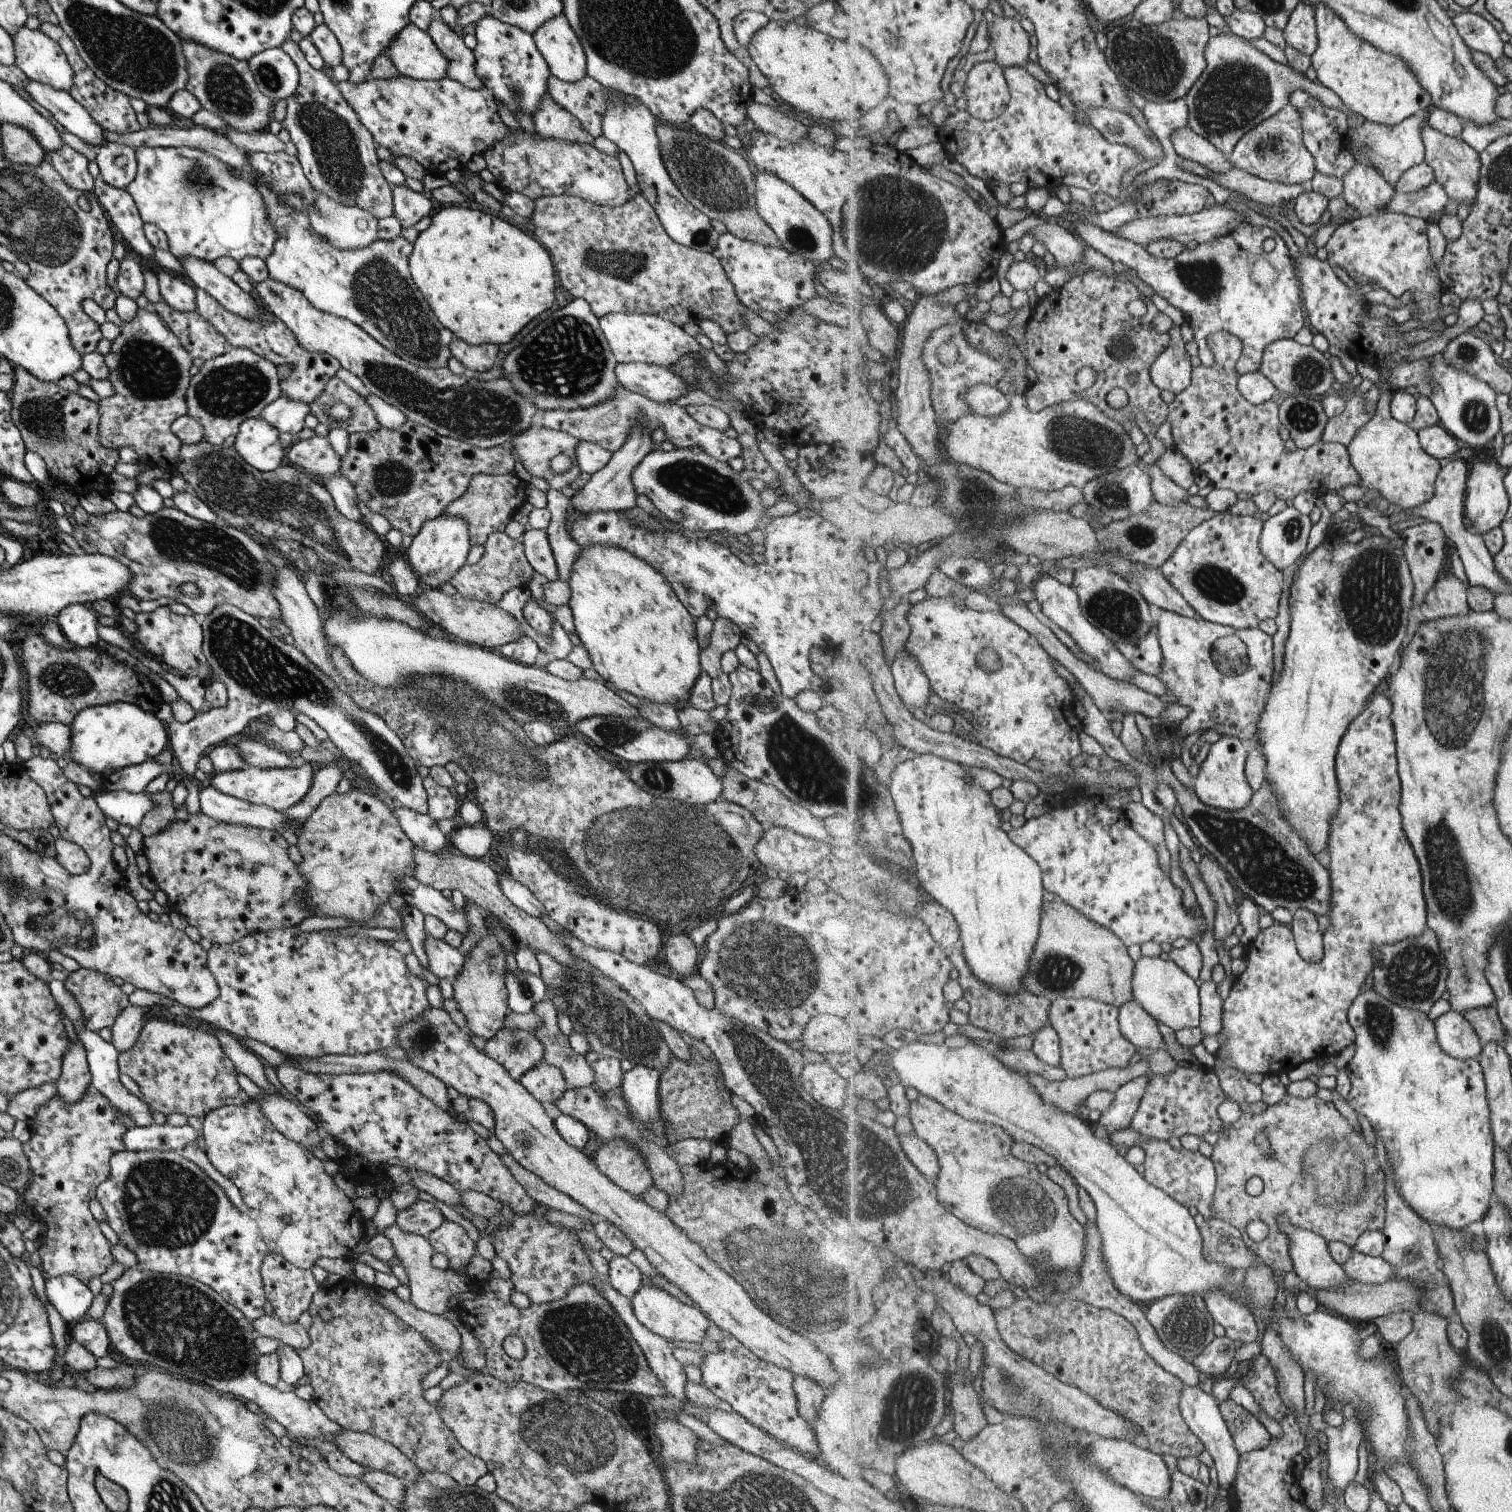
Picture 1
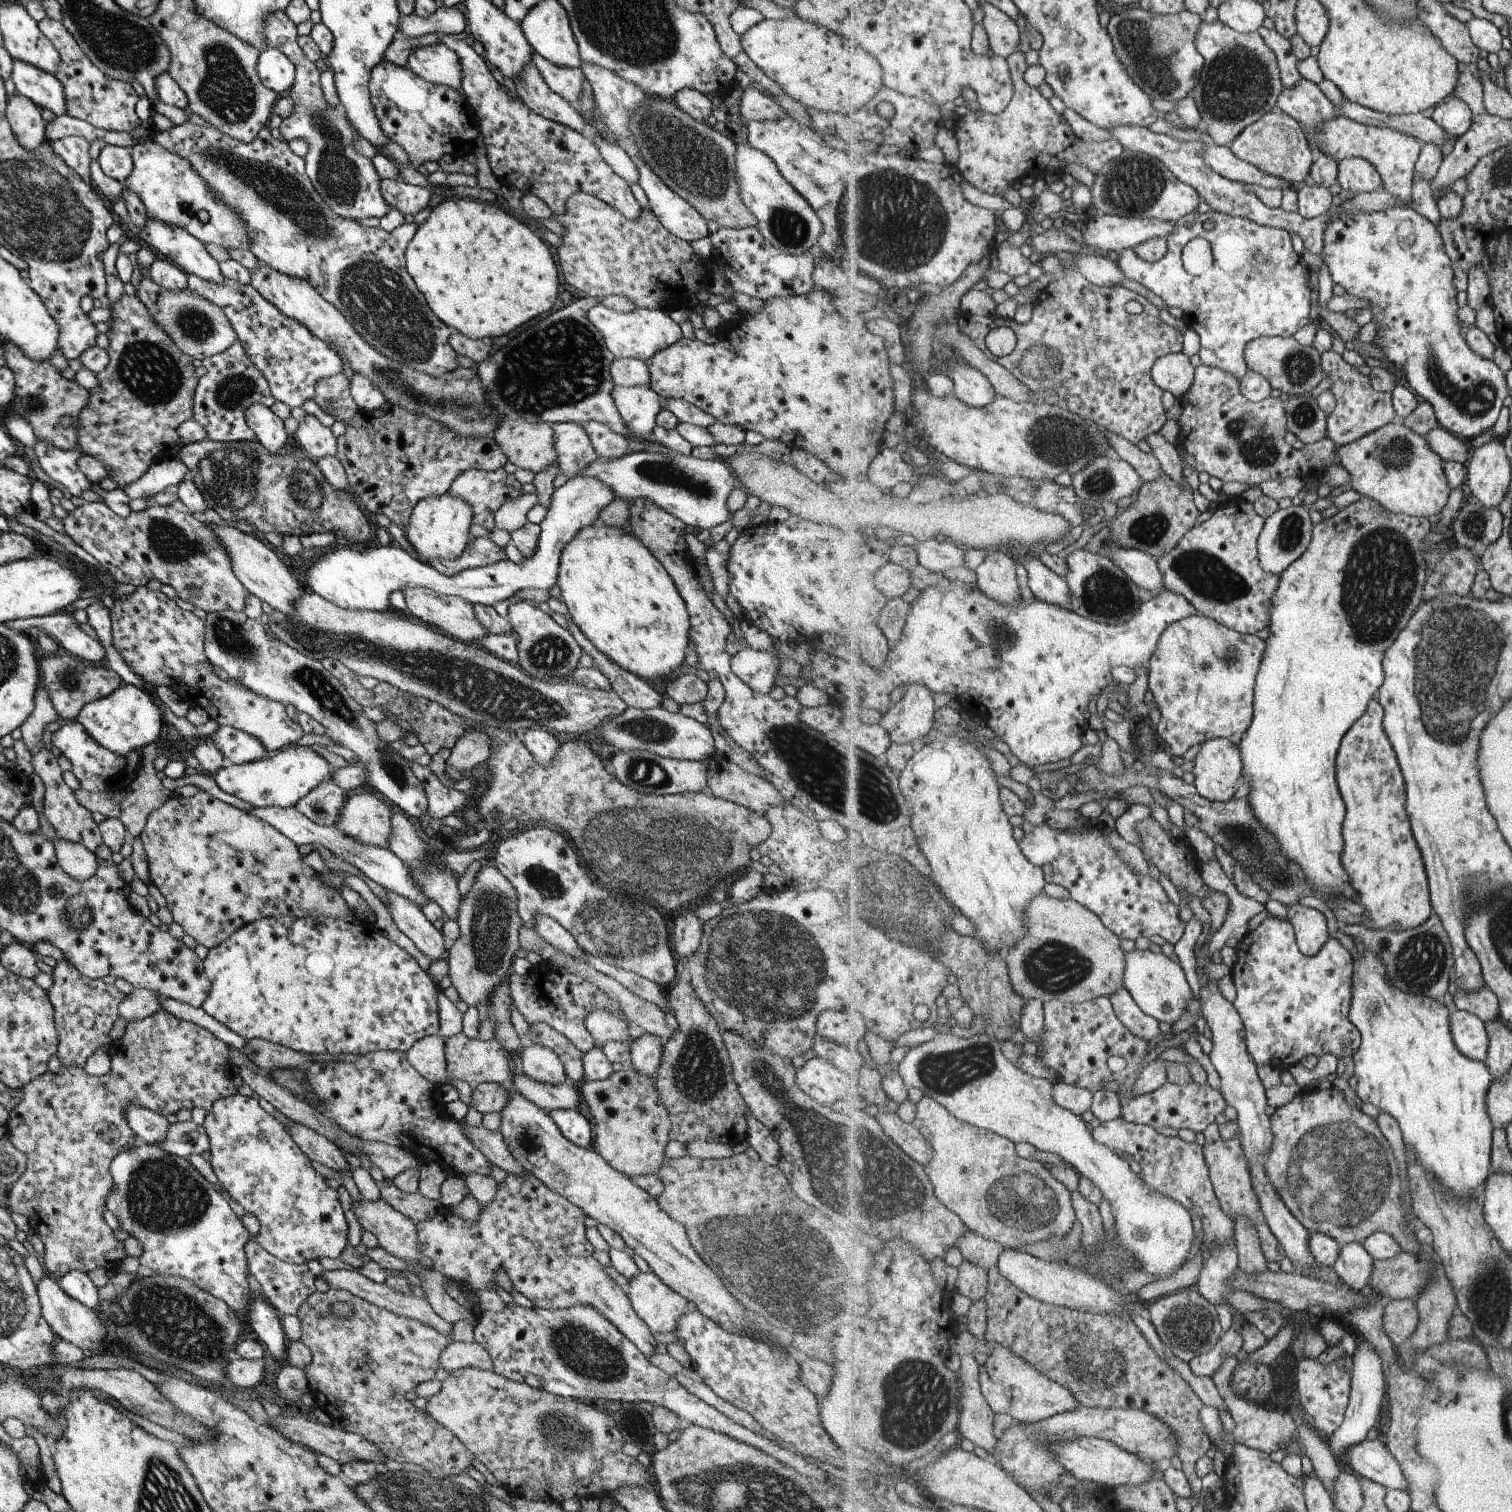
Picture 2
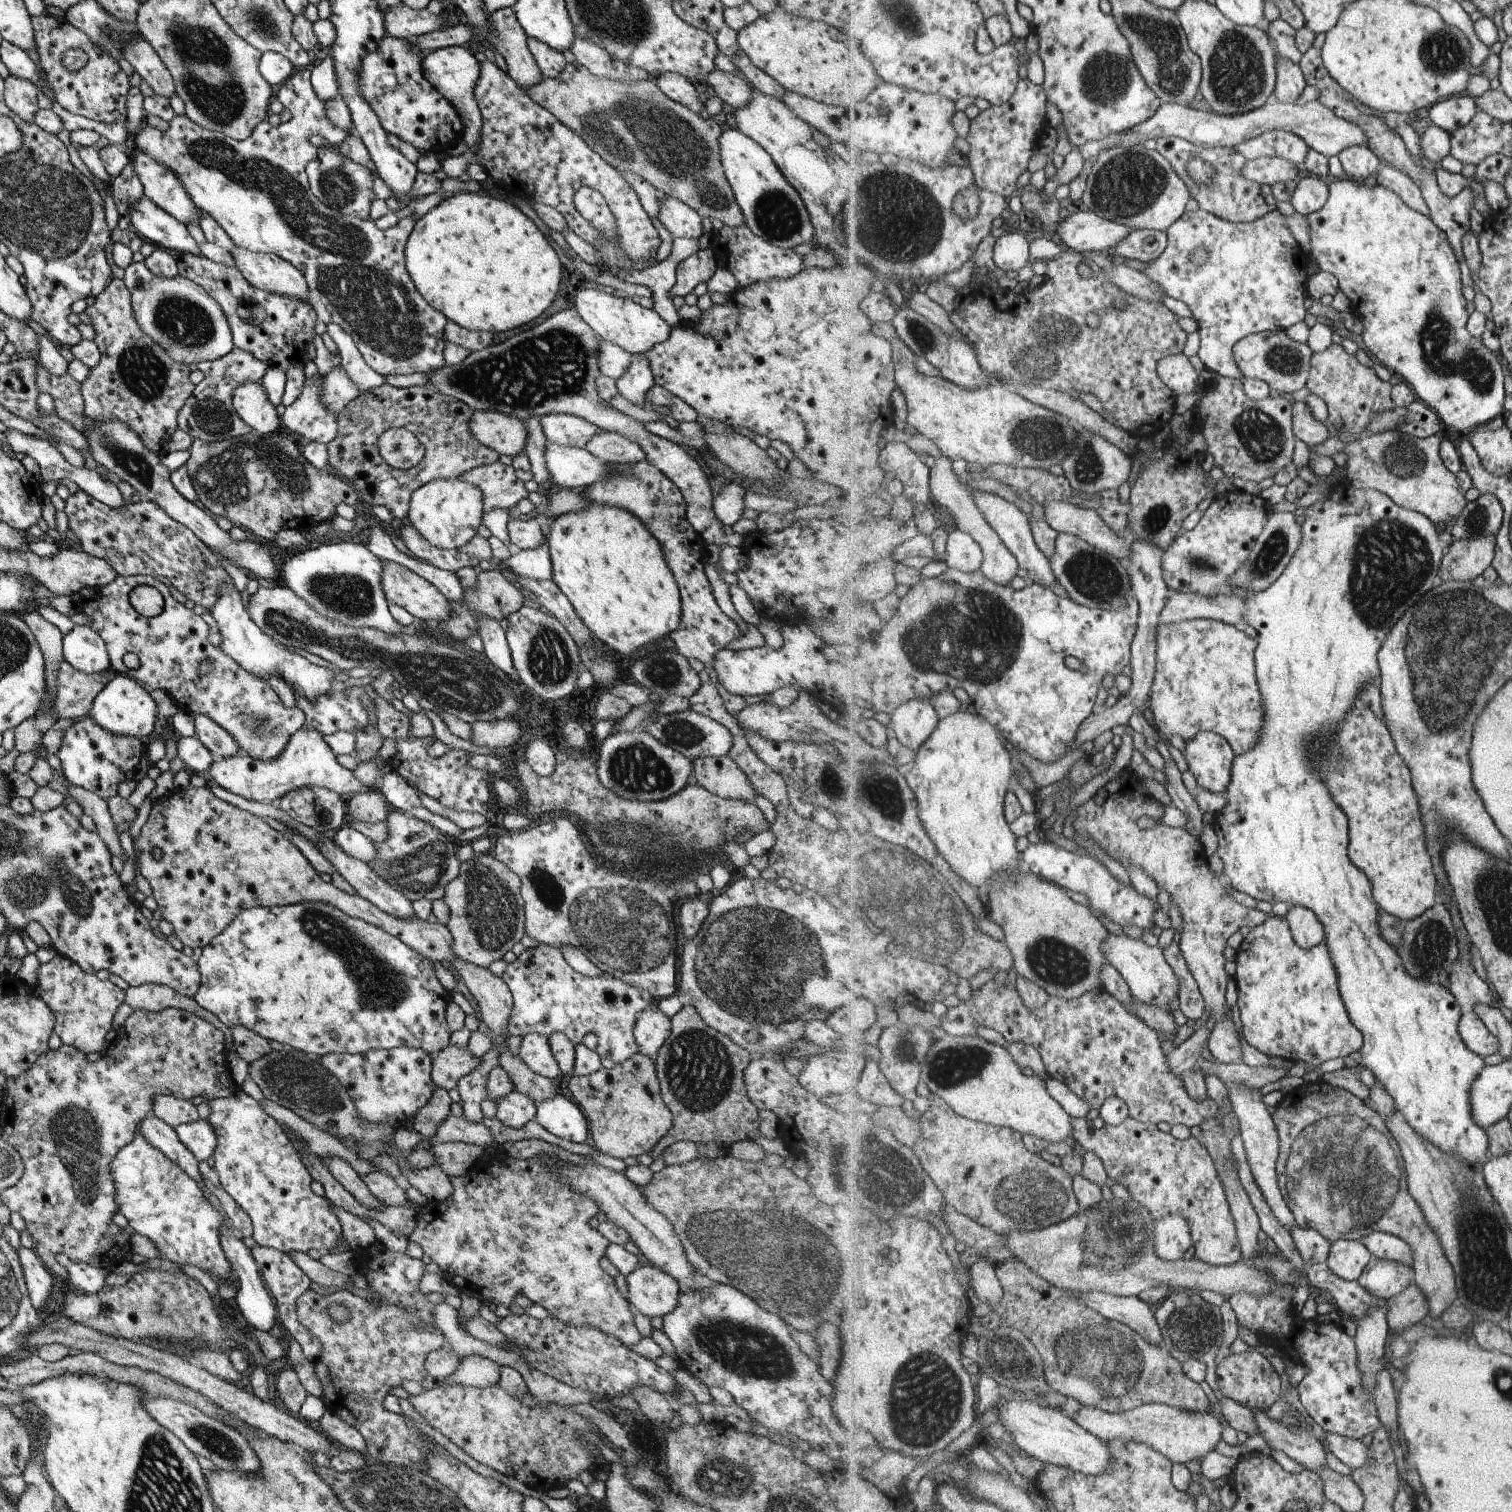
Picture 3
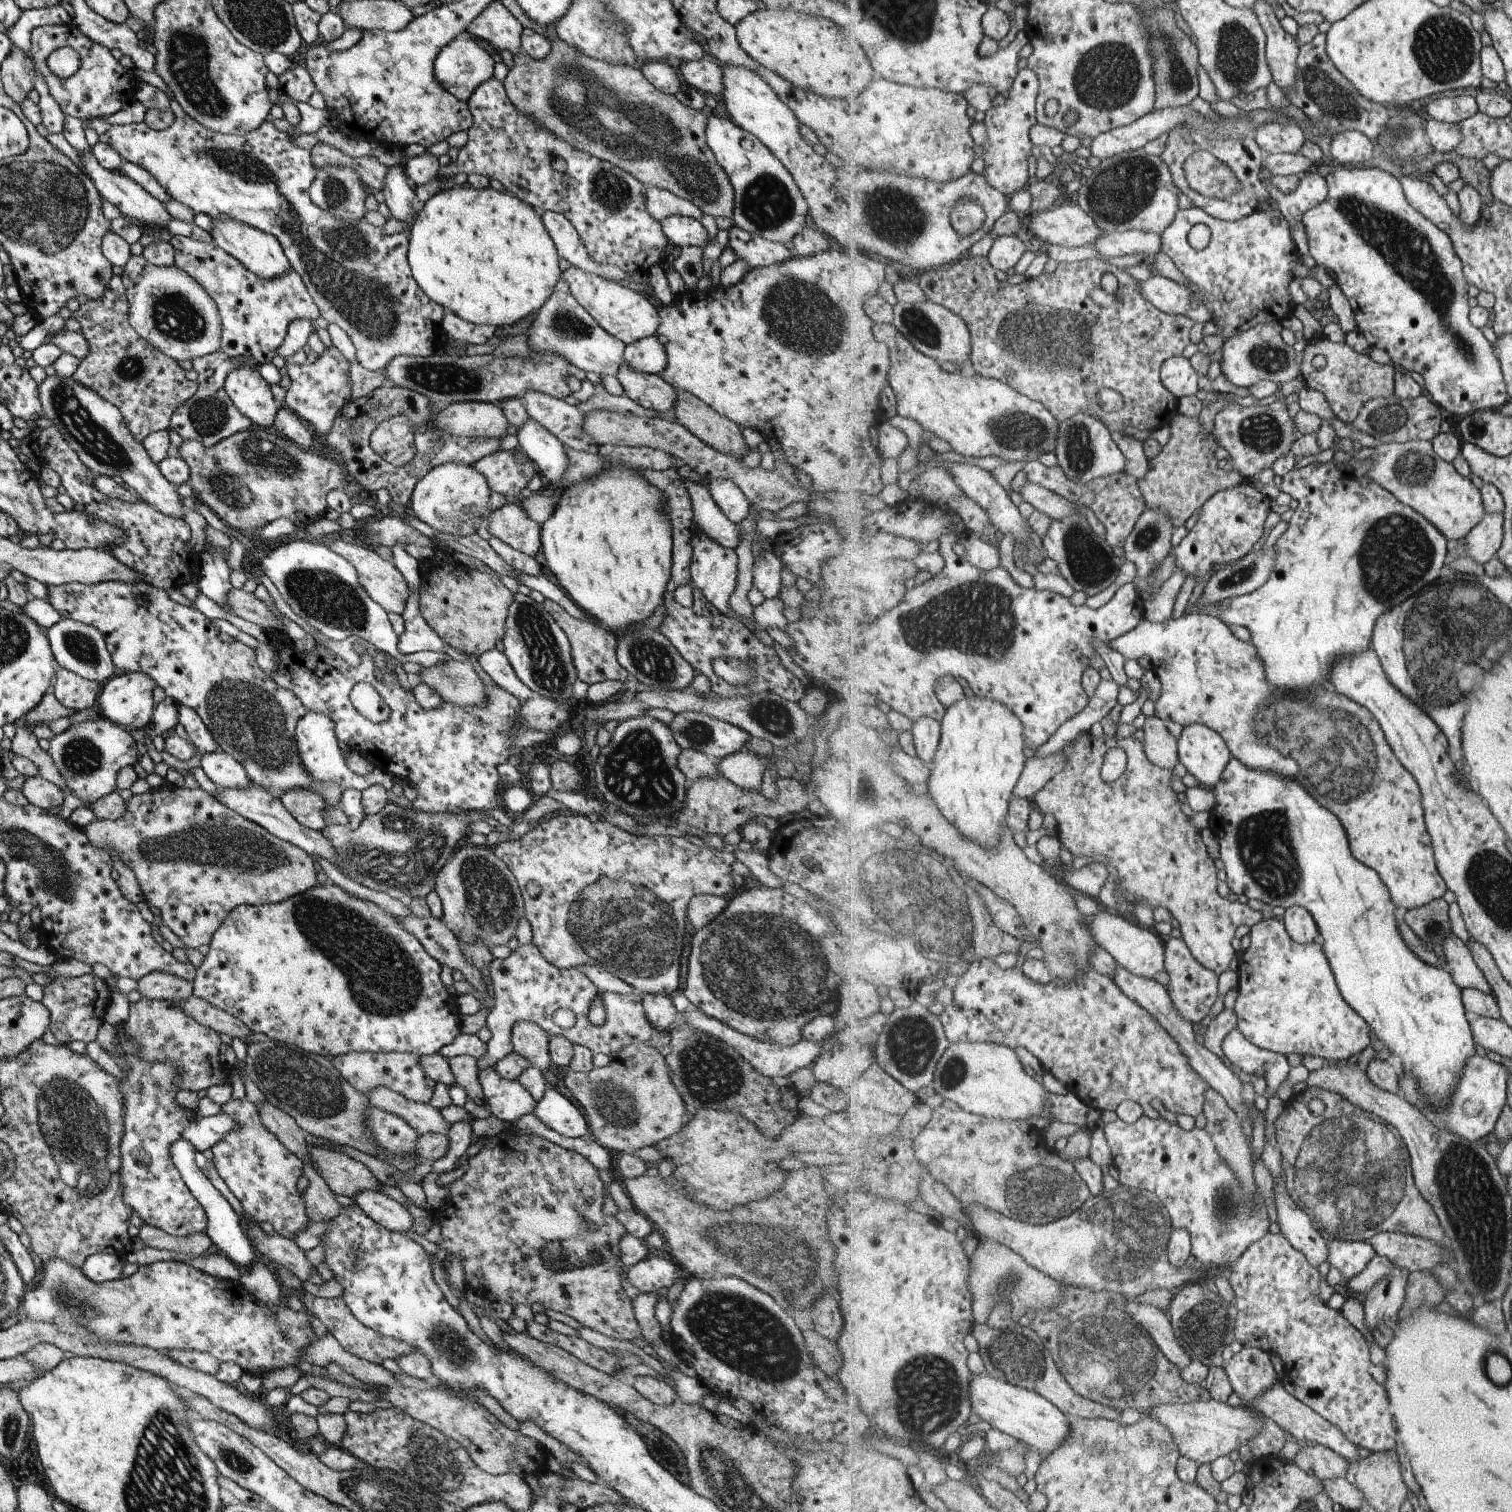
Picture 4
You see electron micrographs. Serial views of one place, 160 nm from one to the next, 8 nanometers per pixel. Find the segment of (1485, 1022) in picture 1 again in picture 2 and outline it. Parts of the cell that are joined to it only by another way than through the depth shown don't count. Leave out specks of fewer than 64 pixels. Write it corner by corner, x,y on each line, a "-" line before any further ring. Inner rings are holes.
1486,984
1478,991
1458,989
1453,996
1453,1001
1457,1008
1471,1011
1485,1022
1495,1020
1500,1016
1499,997

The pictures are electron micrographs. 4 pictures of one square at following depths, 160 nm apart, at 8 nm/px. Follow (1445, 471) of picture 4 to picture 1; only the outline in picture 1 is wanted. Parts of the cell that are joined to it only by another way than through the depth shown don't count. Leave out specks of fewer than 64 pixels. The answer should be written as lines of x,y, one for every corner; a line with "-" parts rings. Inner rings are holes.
1377,404
1376,416
1359,430
1359,434
1348,446
1350,451
1350,461
1360,475
1360,487
1364,491
1371,489
1379,493
1380,497
1389,504
1393,504
1396,510
1411,511
1423,504
1429,503
1435,497
1436,485
1439,474
1442,472
1439,460
1430,456
1420,443
1420,435
1413,425
1401,423
1394,418
1390,406

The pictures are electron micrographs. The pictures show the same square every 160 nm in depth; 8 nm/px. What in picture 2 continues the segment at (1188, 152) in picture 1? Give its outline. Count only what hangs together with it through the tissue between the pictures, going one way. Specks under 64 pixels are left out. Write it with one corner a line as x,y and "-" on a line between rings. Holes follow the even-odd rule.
1217,145
1205,146
1205,154
1203,154
1207,166
1215,172
1219,172
1221,176
1233,181
1240,181
1246,184
1256,184
1265,189
1281,189
1285,183
1277,176
1271,176
1267,172
1263,172
1261,168
1251,164
1236,156
1232,152
1231,146
1220,147

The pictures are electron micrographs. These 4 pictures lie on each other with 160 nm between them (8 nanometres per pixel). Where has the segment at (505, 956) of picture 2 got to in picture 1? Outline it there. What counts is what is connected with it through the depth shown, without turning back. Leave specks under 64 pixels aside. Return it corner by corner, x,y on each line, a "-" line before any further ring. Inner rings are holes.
481,913
487,932
474,946
464,954
460,973
457,973
450,981
452,986
452,998
457,1003
458,1014
455,1018
465,1016
466,1030
481,1038
491,1038
499,1029
503,1028
502,1022
507,1010
507,989
504,985
505,955
503,948
489,931
494,922
505,929
499,920
488,913

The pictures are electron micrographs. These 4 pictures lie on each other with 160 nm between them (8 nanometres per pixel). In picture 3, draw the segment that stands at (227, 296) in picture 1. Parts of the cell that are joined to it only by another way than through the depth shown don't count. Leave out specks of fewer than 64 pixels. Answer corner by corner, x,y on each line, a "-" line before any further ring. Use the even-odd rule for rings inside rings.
145,195
128,206
128,217
135,232
142,240
170,251
201,255
195,241
189,236
185,225
170,214
156,207

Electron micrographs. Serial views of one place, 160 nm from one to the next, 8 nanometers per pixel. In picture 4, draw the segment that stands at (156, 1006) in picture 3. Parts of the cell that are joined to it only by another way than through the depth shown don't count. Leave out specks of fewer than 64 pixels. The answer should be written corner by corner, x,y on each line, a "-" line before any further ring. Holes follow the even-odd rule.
153,971
139,978
136,990
146,999
179,1003
192,994
192,980
188,981
165,971

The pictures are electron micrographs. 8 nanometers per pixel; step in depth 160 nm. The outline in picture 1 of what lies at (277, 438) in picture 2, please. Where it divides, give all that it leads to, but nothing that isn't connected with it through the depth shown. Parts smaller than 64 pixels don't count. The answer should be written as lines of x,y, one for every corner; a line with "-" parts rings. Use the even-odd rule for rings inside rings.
253,417
237,426
231,447
253,468
272,471
285,461
285,449
279,445
277,436
279,432
275,427
263,419

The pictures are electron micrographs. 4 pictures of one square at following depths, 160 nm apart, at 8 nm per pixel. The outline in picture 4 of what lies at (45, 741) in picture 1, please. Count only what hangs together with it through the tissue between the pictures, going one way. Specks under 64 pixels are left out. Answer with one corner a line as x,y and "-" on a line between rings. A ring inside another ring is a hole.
109,719
80,722
69,725
67,730
48,740
46,753
54,762
67,790
85,805
116,790
115,775
123,766
132,766
137,761
135,742
123,727

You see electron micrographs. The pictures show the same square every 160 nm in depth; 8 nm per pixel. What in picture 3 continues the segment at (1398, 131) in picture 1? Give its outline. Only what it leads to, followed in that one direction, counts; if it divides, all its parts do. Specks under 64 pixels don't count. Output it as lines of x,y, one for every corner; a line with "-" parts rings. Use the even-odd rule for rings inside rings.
1274,97
1257,110
1235,116
1224,115
1213,110
1199,110
1179,103
1162,103
1158,112
1149,120
1124,131
1120,136
1120,141
1114,147
1139,145
1145,140
1156,140
1157,138
1181,137
1196,145
1233,149
1244,141
1275,129
1285,129
1299,135
1307,141
1311,149
1318,150
1328,157
1338,156
1346,148
1355,145
1368,146
1367,135
1359,125
1339,118
1319,101
1312,100
1304,105
1296,105
1295,103
1282,103
-
1383,163
1377,182
1394,190
1412,209
1427,216
1432,213
1419,185
1405,171

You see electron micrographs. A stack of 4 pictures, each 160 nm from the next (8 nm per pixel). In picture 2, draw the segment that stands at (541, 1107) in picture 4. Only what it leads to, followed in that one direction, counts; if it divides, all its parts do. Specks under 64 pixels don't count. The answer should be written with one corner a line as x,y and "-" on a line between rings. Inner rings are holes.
553,1110
548,1114
568,1142
583,1149
593,1148
589,1122
579,1112
576,1110

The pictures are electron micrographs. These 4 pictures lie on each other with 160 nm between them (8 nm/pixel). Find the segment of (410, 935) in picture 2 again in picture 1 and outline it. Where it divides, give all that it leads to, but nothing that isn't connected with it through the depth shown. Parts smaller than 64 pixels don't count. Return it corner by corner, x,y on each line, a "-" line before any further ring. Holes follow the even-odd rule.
425,935
423,942
423,952
427,957
428,970
439,979
449,981
460,973
463,964
463,956
456,948
445,943
443,939
435,940

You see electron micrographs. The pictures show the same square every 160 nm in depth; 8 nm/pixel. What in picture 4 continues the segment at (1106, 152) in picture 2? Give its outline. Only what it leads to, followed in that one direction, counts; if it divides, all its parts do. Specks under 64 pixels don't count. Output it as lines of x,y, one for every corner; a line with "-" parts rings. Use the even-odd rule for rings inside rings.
1028,66
1019,71
1014,85
1004,105
991,107
985,113
983,122
987,128
988,138
983,144
986,150
983,160
985,170
983,176
991,186
1012,196
1032,182
1029,174
1029,152
1033,150
1033,142
1029,138
1029,128
1038,123
1036,102
1038,101
1040,82
1038,74

